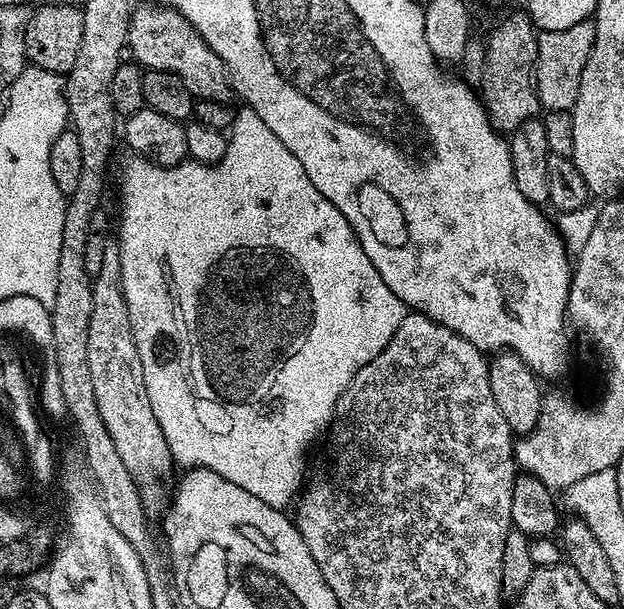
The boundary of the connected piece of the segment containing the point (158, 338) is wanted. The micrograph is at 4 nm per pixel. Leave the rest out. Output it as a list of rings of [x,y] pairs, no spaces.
[[[246,106],[235,113],[227,149],[218,164],[184,162],[166,168],[131,158],[119,176],[119,204],[117,243],[121,254],[121,286],[129,306],[129,322],[137,354],[141,354],[145,390],[149,390],[149,402],[153,402],[153,412],[157,414],[157,422],[161,422],[161,430],[169,442],[176,465],[187,470],[207,468],[233,482],[233,486],[249,490],[249,494],[253,494],[253,498],[261,498],[265,506],[286,509],[286,504],[291,499],[294,501],[300,491],[299,478],[303,474],[303,455],[307,447],[328,431],[338,398],[355,374],[383,351],[408,314],[407,306],[393,290],[389,290],[381,274],[377,274],[345,214],[341,214],[341,210],[337,210],[337,206],[333,206],[333,202],[329,202],[329,198],[309,182],[305,166],[297,162],[289,146],[285,146],[285,142],[281,142],[281,138],[277,138],[261,118],[257,118],[254,110]]]

